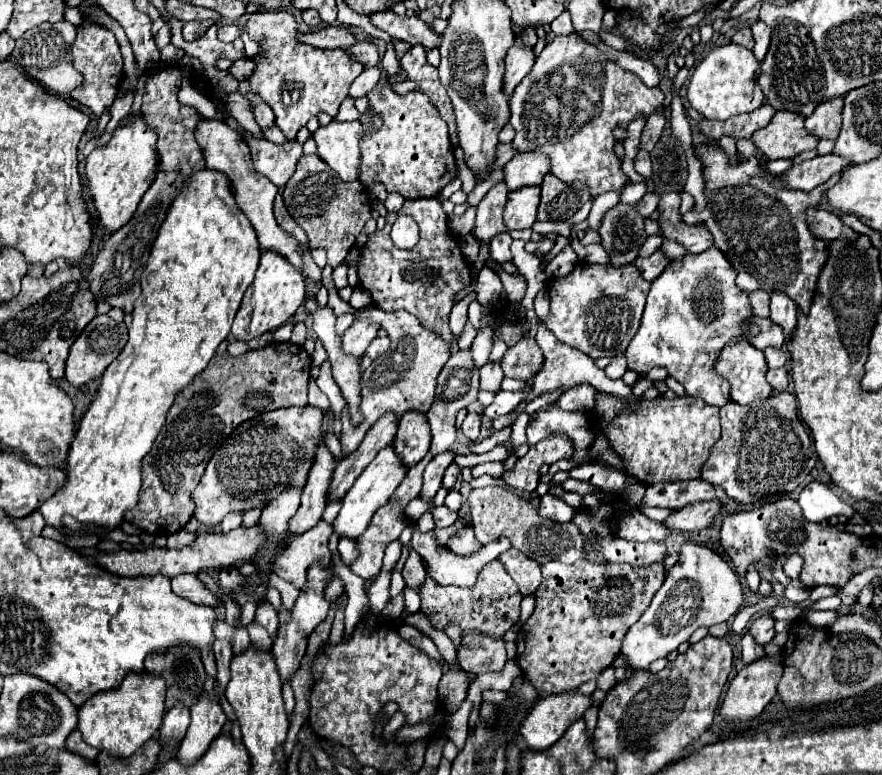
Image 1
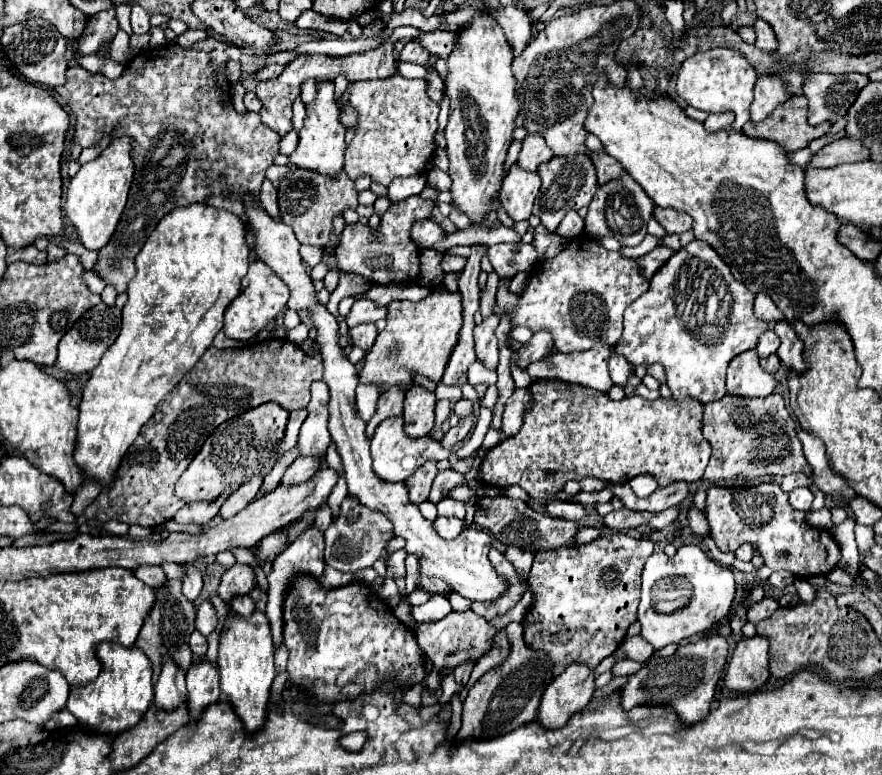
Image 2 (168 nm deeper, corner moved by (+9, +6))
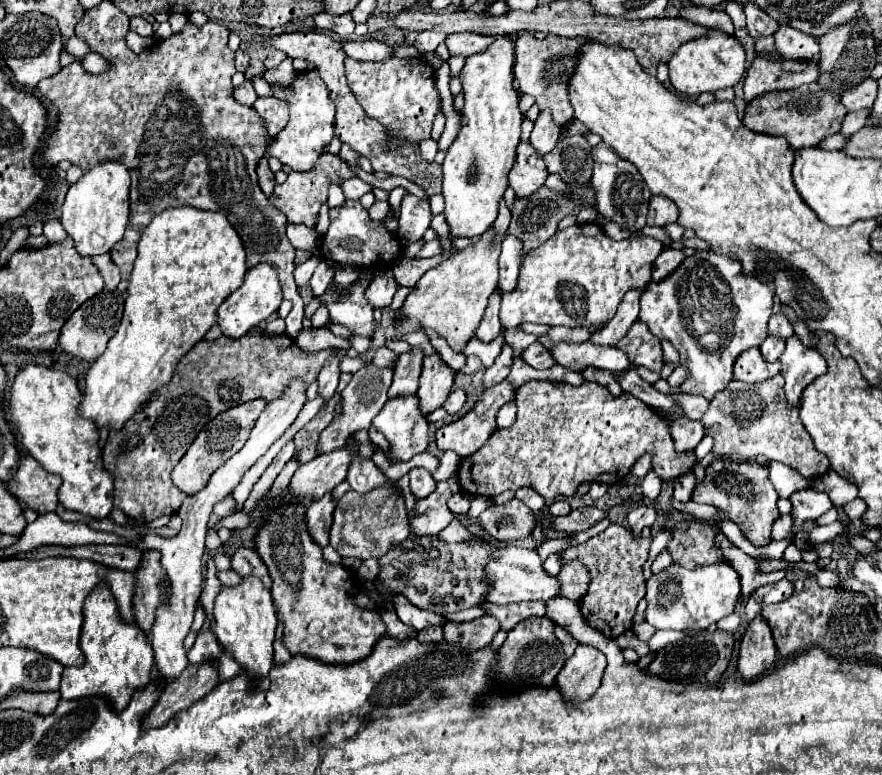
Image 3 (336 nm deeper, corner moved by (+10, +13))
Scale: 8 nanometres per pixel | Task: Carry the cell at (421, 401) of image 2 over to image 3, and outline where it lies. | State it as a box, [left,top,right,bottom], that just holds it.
[418,352,454,414]

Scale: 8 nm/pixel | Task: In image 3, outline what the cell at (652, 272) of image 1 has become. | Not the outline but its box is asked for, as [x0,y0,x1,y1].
[652,250,686,282]

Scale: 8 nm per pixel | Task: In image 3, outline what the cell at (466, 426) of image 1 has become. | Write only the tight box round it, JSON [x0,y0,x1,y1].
[442,388,466,414]

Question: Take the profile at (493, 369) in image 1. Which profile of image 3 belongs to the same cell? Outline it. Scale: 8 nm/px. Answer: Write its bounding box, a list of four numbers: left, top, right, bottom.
[476,292,502,342]

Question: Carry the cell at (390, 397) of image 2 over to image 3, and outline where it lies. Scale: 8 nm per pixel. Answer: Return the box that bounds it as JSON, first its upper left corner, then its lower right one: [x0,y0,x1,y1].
[388,346,424,398]

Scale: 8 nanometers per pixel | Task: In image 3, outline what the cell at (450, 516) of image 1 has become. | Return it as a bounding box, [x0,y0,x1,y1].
[448,492,470,516]

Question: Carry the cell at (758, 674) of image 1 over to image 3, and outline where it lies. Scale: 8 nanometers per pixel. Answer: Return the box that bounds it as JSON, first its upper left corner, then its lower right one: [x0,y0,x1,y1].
[738,614,776,680]

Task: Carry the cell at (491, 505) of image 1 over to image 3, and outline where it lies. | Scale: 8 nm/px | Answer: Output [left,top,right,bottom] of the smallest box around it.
[478,500,534,542]

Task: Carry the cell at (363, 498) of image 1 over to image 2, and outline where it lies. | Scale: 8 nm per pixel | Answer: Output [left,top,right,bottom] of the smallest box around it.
[371,417,449,483]

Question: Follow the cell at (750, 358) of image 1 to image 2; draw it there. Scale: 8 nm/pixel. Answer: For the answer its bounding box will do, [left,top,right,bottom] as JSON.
[727,351,777,397]

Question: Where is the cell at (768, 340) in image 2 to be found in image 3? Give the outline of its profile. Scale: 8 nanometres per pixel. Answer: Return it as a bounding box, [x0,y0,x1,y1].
[768,312,794,338]

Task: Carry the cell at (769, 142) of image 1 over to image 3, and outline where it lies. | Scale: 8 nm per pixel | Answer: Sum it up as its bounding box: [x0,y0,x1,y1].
[742,82,846,150]

